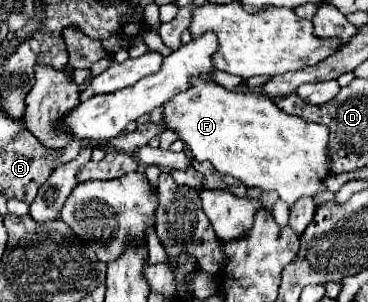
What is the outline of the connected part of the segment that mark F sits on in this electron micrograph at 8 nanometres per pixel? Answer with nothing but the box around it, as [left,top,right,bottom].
[162,78,330,204]

